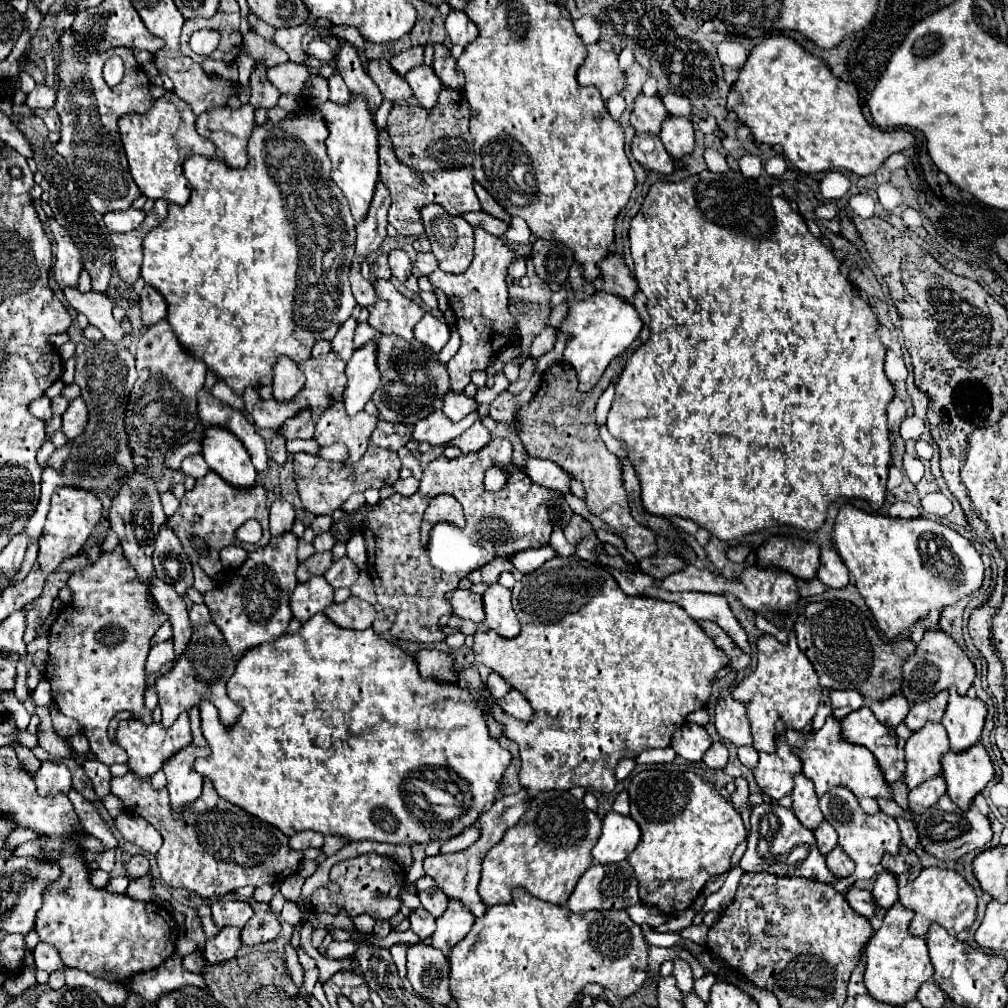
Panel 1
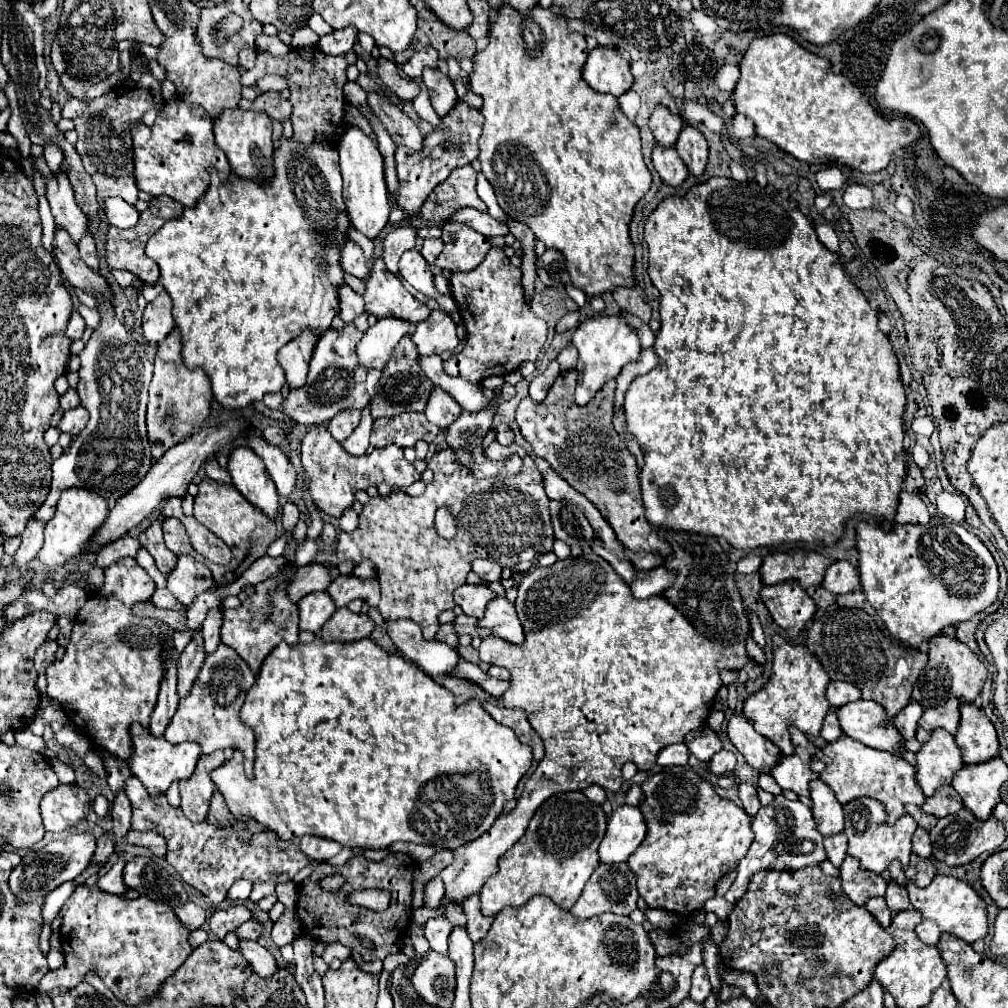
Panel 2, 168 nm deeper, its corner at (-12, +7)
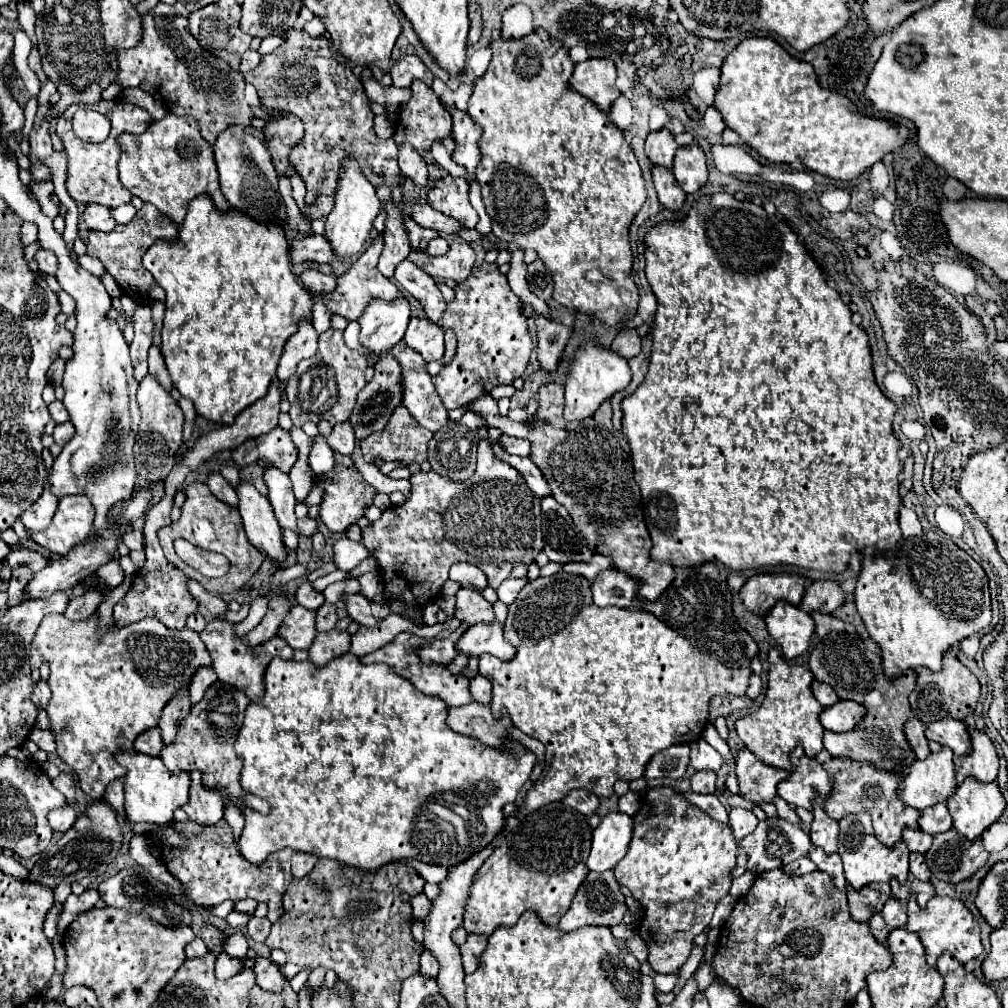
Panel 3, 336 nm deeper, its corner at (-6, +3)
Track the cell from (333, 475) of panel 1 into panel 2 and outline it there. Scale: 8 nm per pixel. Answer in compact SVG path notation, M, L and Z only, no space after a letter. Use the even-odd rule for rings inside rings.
M312 427L302 439L302 467L310 477L310 493L314 503L318 505L320 511L336 519L342 515L344 509L352 507L356 489L368 489L370 485L380 485L380 483L406 489L408 485L420 479L420 473L414 469L414 465L404 459L402 447L388 445L384 449L374 449L370 455L354 457L346 453L340 447L340 443L332 439L326 427Z

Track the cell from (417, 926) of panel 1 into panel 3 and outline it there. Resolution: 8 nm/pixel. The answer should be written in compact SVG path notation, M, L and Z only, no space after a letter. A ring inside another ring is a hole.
M424 951L420 955L420 973L430 979L434 979L438 975L438 961L434 955L430 955L430 951Z

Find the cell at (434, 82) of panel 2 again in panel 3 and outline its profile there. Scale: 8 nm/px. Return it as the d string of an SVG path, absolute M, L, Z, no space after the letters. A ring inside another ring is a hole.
M414 81L410 85L412 89L412 97L406 105L400 107L398 111L398 127L394 131L394 141L396 145L404 145L404 143L410 143L420 155L424 155L426 151L430 151L432 143L434 141L444 141L446 137L450 137L450 131L452 131L452 117L450 113L442 107L440 99L436 97L436 93L424 85L422 81Z

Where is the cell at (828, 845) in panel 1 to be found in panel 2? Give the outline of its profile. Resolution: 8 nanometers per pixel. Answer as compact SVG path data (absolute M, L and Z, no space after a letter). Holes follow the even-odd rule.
M840 831L836 835L828 835L824 839L824 847L826 847L828 861L834 867L840 867L842 861L844 861L844 857L846 857L846 835L844 835L844 831Z

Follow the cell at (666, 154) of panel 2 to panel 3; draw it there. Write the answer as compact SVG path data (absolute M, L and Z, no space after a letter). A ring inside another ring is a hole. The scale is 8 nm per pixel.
M654 167L652 169L652 179L656 185L656 193L658 193L658 201L670 209L670 211L678 211L684 205L686 193L678 187L672 171L664 169L664 167Z

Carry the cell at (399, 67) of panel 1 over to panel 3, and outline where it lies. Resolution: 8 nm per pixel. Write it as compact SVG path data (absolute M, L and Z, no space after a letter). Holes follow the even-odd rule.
M404 55L390 67L390 77L394 87L410 87L414 79L424 81L428 87L434 81L434 73L416 57L416 55Z

